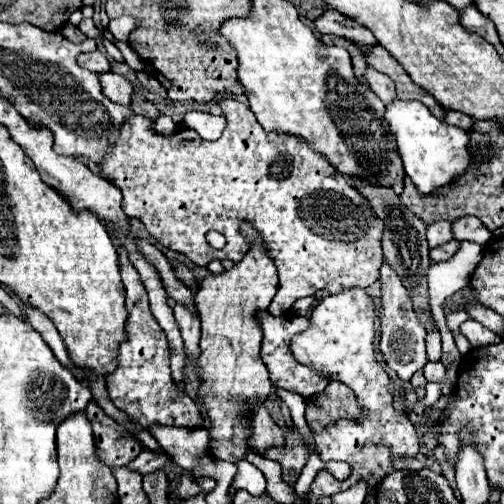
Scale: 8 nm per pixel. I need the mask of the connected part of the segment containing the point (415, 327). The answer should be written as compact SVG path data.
M384 261L382 267L380 267L380 283L382 283L380 351L384 353L384 361L388 363L388 367L394 369L400 379L410 381L414 371L422 369L426 365L426 361L428 361L426 345L424 345L426 329L420 325L420 321L418 321L418 317L414 313L412 299L408 297L408 289L404 289L404 283L400 281L400 277L396 277L396 271L388 265L388 261Z

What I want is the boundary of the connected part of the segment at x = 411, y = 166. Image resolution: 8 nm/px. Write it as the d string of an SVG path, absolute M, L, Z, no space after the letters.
M394 99L386 103L384 119L388 121L390 133L396 139L398 153L404 161L404 171L422 195L428 195L434 189L454 181L468 167L468 133L436 119L424 103Z

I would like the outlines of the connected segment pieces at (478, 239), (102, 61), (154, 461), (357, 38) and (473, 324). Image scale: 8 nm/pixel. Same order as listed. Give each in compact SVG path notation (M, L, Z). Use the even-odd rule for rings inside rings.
M470 215L456 219L452 223L452 233L454 233L454 239L458 241L472 241L478 245L486 245L488 241L494 239L494 235L482 225L482 221Z
M98 49L92 51L92 53L82 53L78 57L78 63L88 69L88 71L96 71L96 73L104 73L104 71L110 71L110 63L106 59L104 53L100 53Z
M142 449L140 457L136 457L128 467L142 473L142 475L148 475L156 469L162 469L166 463L170 463L170 455L164 453L164 451L150 451L150 449Z
M324 11L324 15L314 21L314 27L320 33L346 37L346 39L354 41L356 45L364 45L364 47L376 45L376 39L368 29L364 29L362 25L358 25L356 21L352 21L350 17L338 13L338 11Z
M468 319L466 323L462 323L460 331L470 341L470 349L478 349L478 347L484 347L484 345L492 345L492 343L502 341L496 333L492 333L490 329L486 329L482 323L478 323L474 319Z

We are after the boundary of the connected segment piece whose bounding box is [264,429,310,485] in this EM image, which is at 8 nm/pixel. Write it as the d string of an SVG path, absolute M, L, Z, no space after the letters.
M290 429L284 435L286 435L284 449L270 449L264 457L278 461L282 465L282 479L288 485L294 485L302 467L308 461L310 451L308 451L308 445L302 441L302 437L298 435L296 429Z

